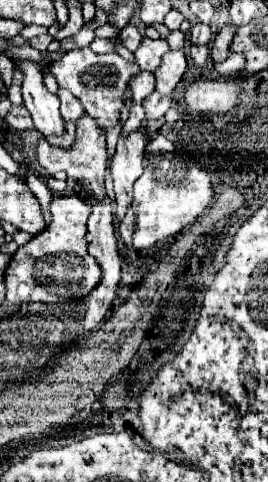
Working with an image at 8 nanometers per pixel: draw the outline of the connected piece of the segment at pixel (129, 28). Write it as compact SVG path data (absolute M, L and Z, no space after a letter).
M126 25L126 27L120 31L120 41L122 41L122 45L124 45L128 51L136 51L136 49L140 47L142 35L140 35L140 31L138 31L134 25Z

